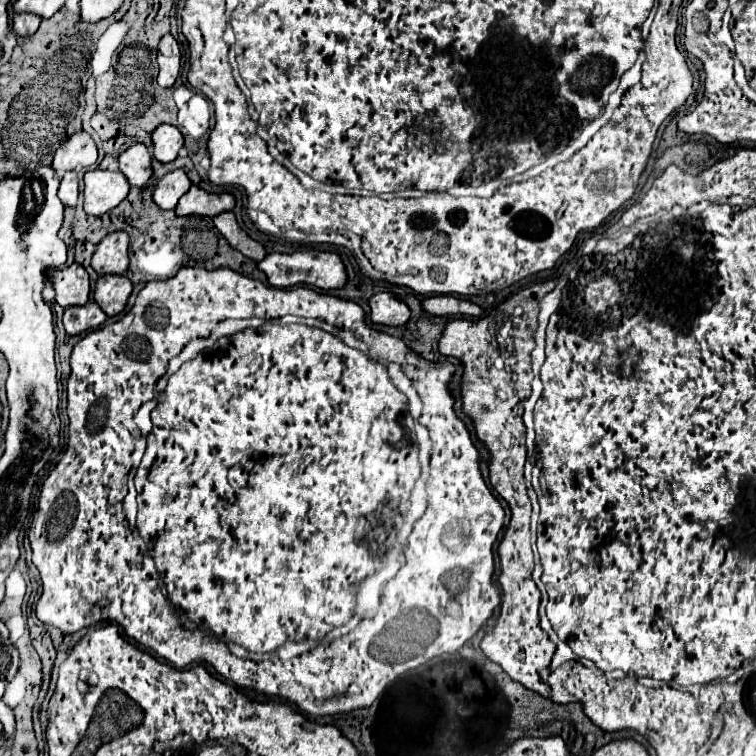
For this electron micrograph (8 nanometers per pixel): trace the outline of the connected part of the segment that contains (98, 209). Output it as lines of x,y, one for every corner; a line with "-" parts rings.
93,169
85,173
85,201
83,209
87,215
99,217
115,209
129,193
127,179
119,171

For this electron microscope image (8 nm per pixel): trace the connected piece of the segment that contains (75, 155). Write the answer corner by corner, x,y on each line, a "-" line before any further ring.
77,131
73,133
53,157
53,169
57,177
63,177
67,171
83,171
97,161
97,147
89,133

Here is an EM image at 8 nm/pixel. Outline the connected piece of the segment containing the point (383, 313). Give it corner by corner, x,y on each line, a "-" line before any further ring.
377,293
369,299
369,307
371,307
371,313
369,313
369,319
371,323
377,323
377,325
389,325
389,327
399,327
403,323
407,323
411,311
409,307
395,299
391,293

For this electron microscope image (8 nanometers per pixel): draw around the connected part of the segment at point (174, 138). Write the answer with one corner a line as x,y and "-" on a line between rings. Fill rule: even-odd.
159,125
151,133
153,159
159,163
171,163
183,147
183,135
173,125

